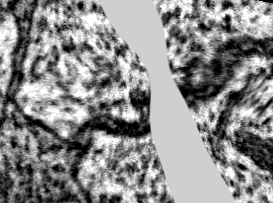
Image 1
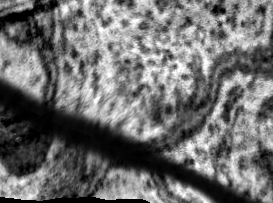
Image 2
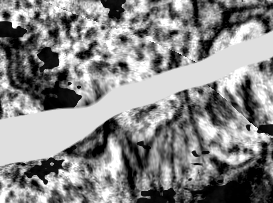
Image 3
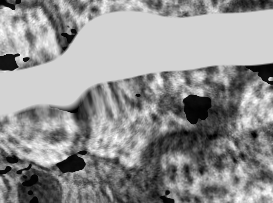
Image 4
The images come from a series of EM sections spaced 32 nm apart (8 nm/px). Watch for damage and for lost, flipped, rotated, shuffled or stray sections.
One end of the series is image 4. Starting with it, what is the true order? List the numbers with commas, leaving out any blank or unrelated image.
4, 2, 1, 3

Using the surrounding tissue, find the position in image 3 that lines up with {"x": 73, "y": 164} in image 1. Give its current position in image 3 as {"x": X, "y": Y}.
{"x": 132, "y": 201}

